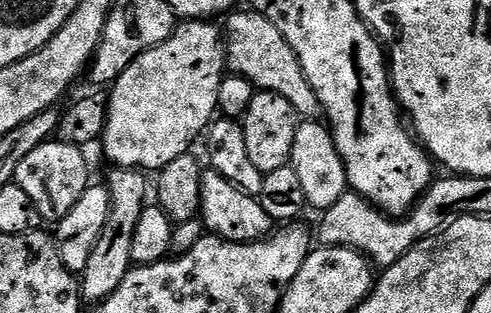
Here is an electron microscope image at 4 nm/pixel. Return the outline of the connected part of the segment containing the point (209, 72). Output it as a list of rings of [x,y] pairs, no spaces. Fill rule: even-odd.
[[[188,20],[180,23],[176,27],[174,34],[165,42],[161,42],[161,46],[153,46],[153,50],[149,50],[145,54],[141,54],[126,68],[124,72],[118,76],[114,84],[110,85],[109,92],[111,97],[106,97],[107,121],[103,126],[103,135],[101,137],[101,145],[103,144],[103,152],[112,160],[115,168],[133,168],[142,170],[147,174],[158,173],[159,169],[169,166],[169,162],[173,162],[173,158],[181,158],[188,155],[192,151],[191,143],[195,139],[200,139],[201,133],[210,125],[211,121],[216,119],[219,103],[217,102],[217,90],[221,86],[225,75],[225,40],[221,35],[221,28],[215,22],[204,22],[201,20]]]

